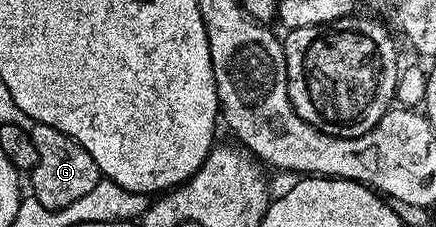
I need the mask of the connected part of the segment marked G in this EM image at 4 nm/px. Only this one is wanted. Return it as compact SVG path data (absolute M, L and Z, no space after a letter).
M35 123L30 136L32 141L36 141L38 154L38 164L32 173L34 179L32 195L40 201L40 205L59 211L72 205L74 201L80 201L80 197L88 197L88 193L96 189L100 172L96 161L92 161L88 149L84 149L72 137L60 133L60 129L43 123Z

